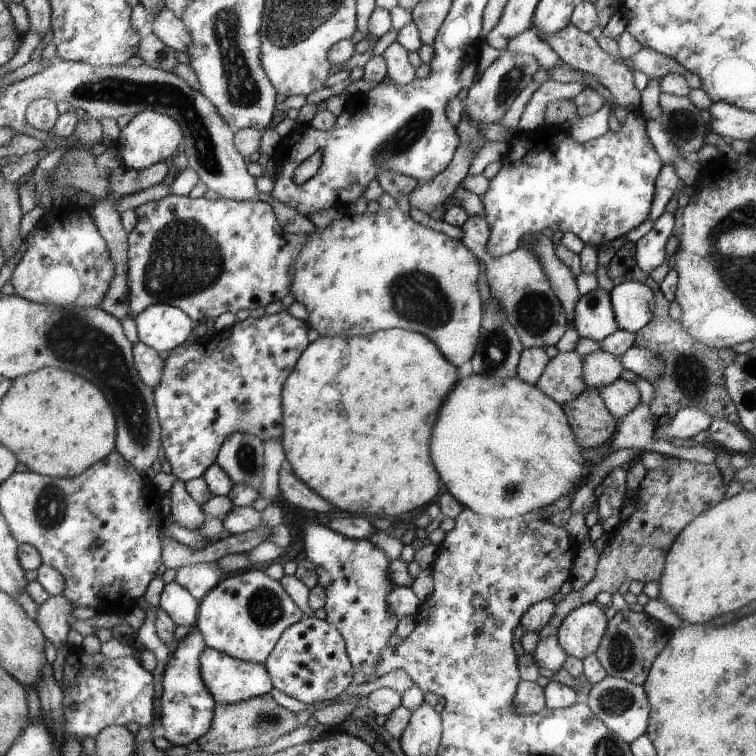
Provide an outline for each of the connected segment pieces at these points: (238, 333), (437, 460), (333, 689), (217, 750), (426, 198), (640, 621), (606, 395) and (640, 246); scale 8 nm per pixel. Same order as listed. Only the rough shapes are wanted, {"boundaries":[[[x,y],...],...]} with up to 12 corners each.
{"boundaries":[[[288,310],[174,348],[153,389],[182,482],[234,432],[282,440],[308,348]],[[471,373],[430,456],[464,508],[500,520],[588,474],[562,405]],[[304,616],[265,665],[274,687],[308,705],[355,678],[344,638]],[[264,693],[216,704],[197,743],[218,755],[276,742],[296,713]],[[459,142],[453,162],[410,192],[410,206],[428,215],[468,175],[476,146]],[[618,610],[595,652],[608,675],[643,685],[674,628]],[[622,378],[600,391],[619,419],[640,402],[637,386]],[[664,211],[635,244],[636,263],[646,274],[665,262],[674,214]]]}

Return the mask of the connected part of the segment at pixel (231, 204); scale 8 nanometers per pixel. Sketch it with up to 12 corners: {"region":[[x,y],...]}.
{"region":[[264,201],[135,208],[130,317],[290,294],[308,236]]}

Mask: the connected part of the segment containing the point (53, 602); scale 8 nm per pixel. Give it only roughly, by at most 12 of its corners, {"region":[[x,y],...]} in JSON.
{"region":[[48,596],[38,605],[36,621],[58,650],[70,650],[72,602]]}

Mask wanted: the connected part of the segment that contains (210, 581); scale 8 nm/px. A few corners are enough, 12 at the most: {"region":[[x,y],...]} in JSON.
{"region":[[215,561],[185,564],[175,581],[201,601],[222,580]]}

